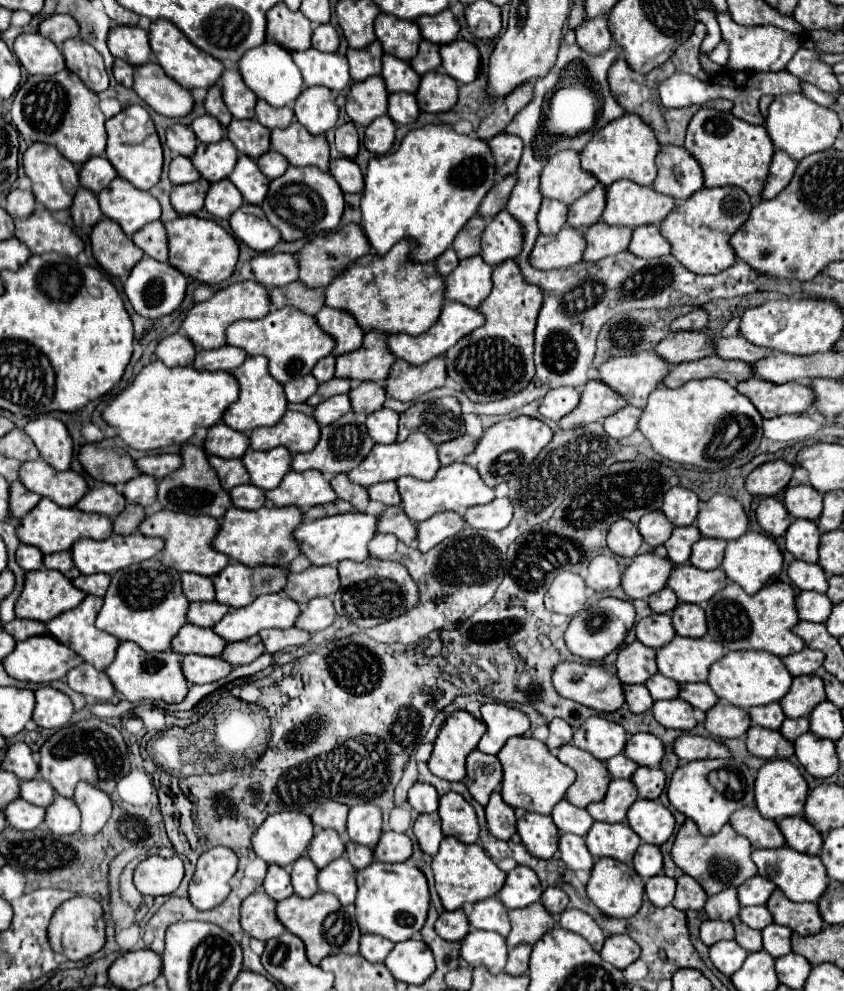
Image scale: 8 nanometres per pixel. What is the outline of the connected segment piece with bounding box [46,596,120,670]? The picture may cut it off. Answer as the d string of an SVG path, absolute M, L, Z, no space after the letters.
M86 596L84 602L68 612L62 612L60 616L56 616L54 620L50 620L46 626L48 626L48 632L62 644L66 644L68 648L72 648L76 654L80 654L88 664L92 664L94 668L98 670L106 670L112 662L114 662L114 656L116 656L116 650L118 650L118 642L120 640L114 640L114 636L98 630L94 626L94 620L96 620L96 614L98 614L98 608L102 608L102 598L98 596Z

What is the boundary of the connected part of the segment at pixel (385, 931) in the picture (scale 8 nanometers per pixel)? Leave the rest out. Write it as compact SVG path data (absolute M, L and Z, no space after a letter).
M372 862L356 874L358 894L356 894L356 920L362 934L378 934L392 942L402 942L414 938L426 922L428 914L428 882L426 876L406 864L384 864Z

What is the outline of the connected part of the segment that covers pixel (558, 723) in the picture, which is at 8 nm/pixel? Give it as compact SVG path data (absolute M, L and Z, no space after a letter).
M554 718L548 726L550 726L550 736L548 736L548 740L546 740L546 746L548 746L548 750L550 750L552 754L556 754L560 746L564 746L564 744L568 744L568 742L572 740L574 730L572 730L572 726L566 724L566 720L562 720L562 718Z

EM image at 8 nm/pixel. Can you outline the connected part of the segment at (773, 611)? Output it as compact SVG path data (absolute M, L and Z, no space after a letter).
M728 582L726 588L716 592L706 602L706 622L708 636L722 644L726 652L730 650L766 650L774 656L784 658L786 654L794 654L804 648L804 640L792 632L798 622L794 608L794 590L786 582L766 584L756 594L746 594L736 582Z

